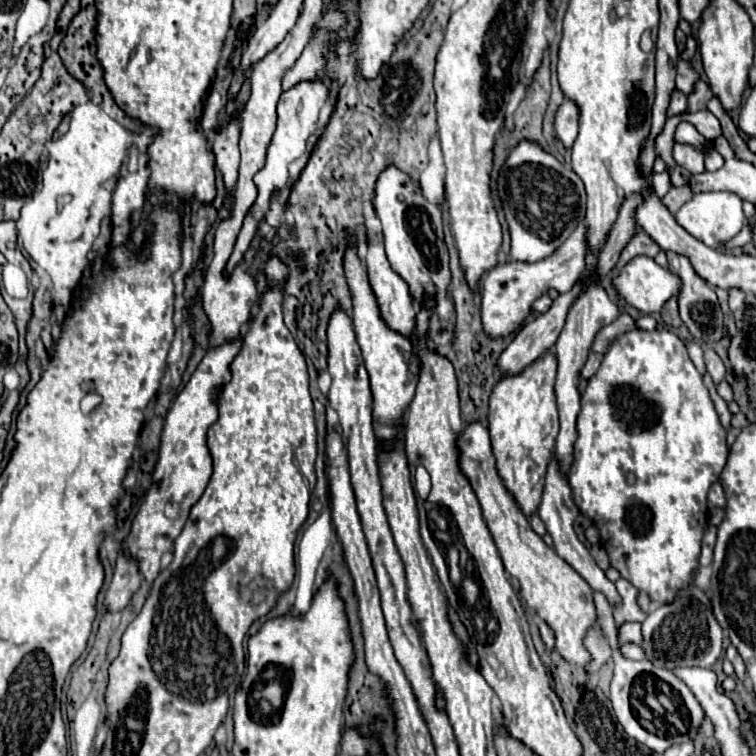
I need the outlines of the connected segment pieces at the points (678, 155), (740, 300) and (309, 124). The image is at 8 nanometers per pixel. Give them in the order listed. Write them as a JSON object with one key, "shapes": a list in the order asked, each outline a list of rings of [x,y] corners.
{"shapes":[[[[674,144],[674,160],[678,166],[686,168],[690,174],[702,174],[704,172],[704,154],[702,150],[688,146],[688,144]]],[[[730,290],[728,297],[728,304],[730,309],[734,312],[734,310],[741,311],[748,302],[748,298],[746,298],[746,294],[742,292],[742,290]]],[[[320,78],[320,80],[302,80],[298,82],[294,88],[290,90],[284,90],[282,96],[280,96],[280,102],[278,102],[278,122],[276,122],[276,132],[272,136],[272,142],[266,150],[266,164],[262,170],[256,172],[254,176],[254,184],[258,188],[258,198],[254,202],[254,208],[250,208],[250,212],[246,214],[244,218],[244,226],[238,234],[238,240],[236,240],[236,246],[234,246],[234,252],[232,256],[228,258],[226,262],[226,268],[224,268],[224,276],[228,276],[236,264],[242,260],[244,252],[248,250],[252,238],[256,236],[258,232],[258,224],[260,220],[266,216],[268,208],[270,208],[270,198],[276,190],[282,190],[288,182],[288,166],[298,160],[304,152],[306,152],[306,146],[308,146],[308,140],[310,136],[316,134],[316,126],[318,126],[318,114],[320,114],[320,108],[324,106],[326,98],[328,98],[328,90],[330,90],[330,78]]]]}

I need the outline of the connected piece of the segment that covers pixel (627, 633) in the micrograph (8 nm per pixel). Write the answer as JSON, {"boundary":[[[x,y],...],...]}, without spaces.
{"boundary":[[[624,622],[618,630],[618,642],[620,644],[642,644],[642,630],[640,622]]]}

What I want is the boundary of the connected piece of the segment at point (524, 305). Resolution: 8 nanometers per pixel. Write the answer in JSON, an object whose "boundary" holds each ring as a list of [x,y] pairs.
{"boundary":[[[580,224],[574,230],[574,234],[546,260],[540,260],[536,264],[512,260],[506,264],[498,264],[494,270],[488,272],[488,276],[482,282],[482,324],[488,336],[504,338],[516,332],[528,318],[534,300],[544,296],[550,288],[562,294],[576,284],[578,274],[582,274],[586,266],[586,254],[588,254],[586,232],[588,232],[586,224]]]}

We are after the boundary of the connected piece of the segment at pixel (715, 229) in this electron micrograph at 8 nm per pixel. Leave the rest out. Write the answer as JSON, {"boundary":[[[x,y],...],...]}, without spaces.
{"boundary":[[[700,192],[700,194],[694,194],[692,200],[688,200],[676,212],[676,220],[694,238],[702,240],[710,248],[718,248],[742,230],[742,226],[744,226],[742,200],[740,200],[740,196],[736,196],[732,192]]]}

